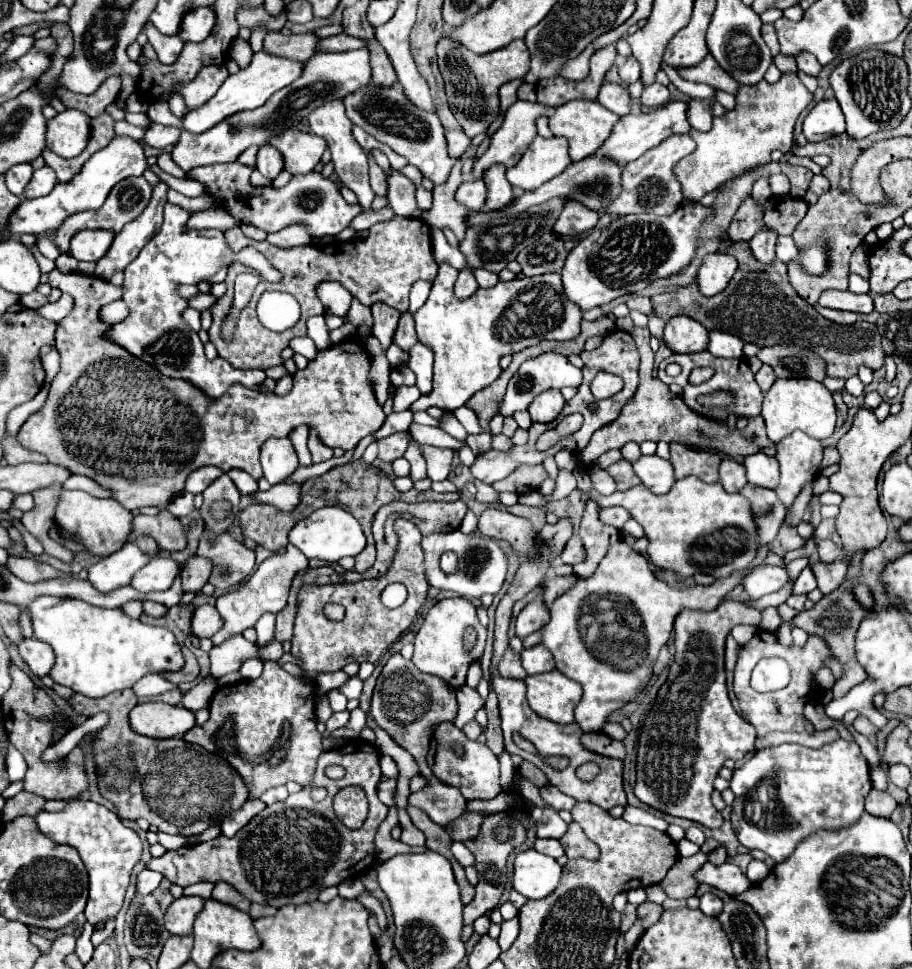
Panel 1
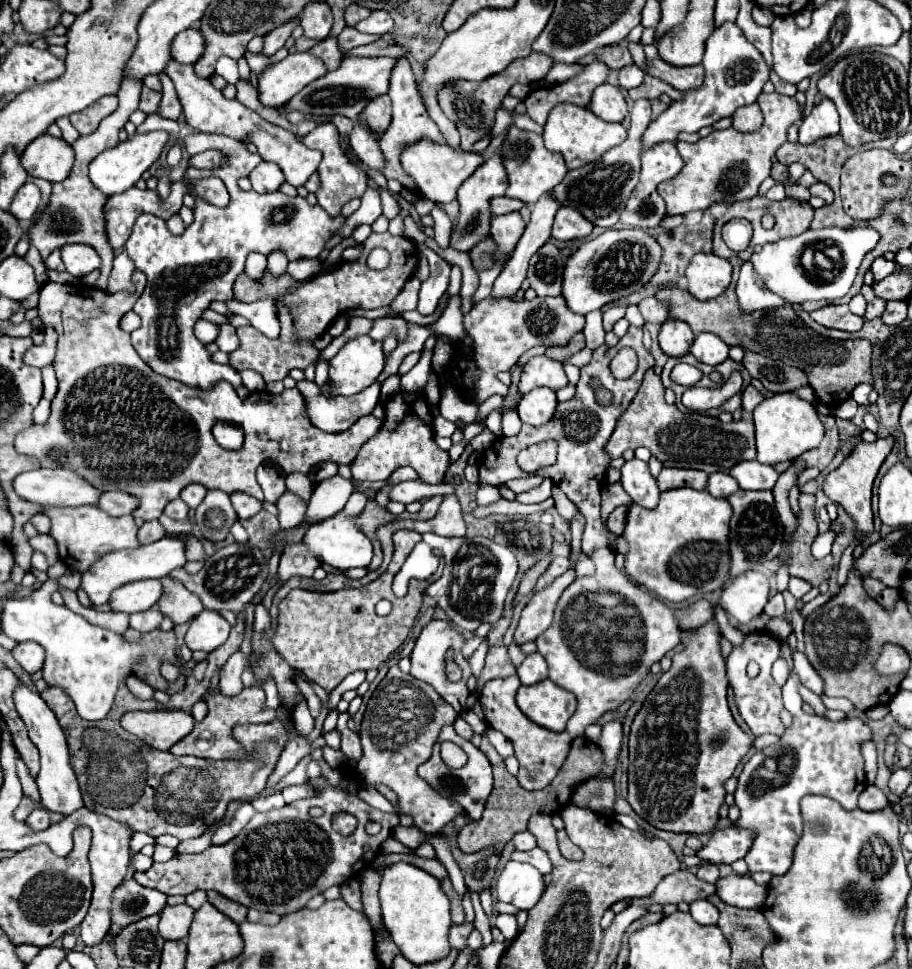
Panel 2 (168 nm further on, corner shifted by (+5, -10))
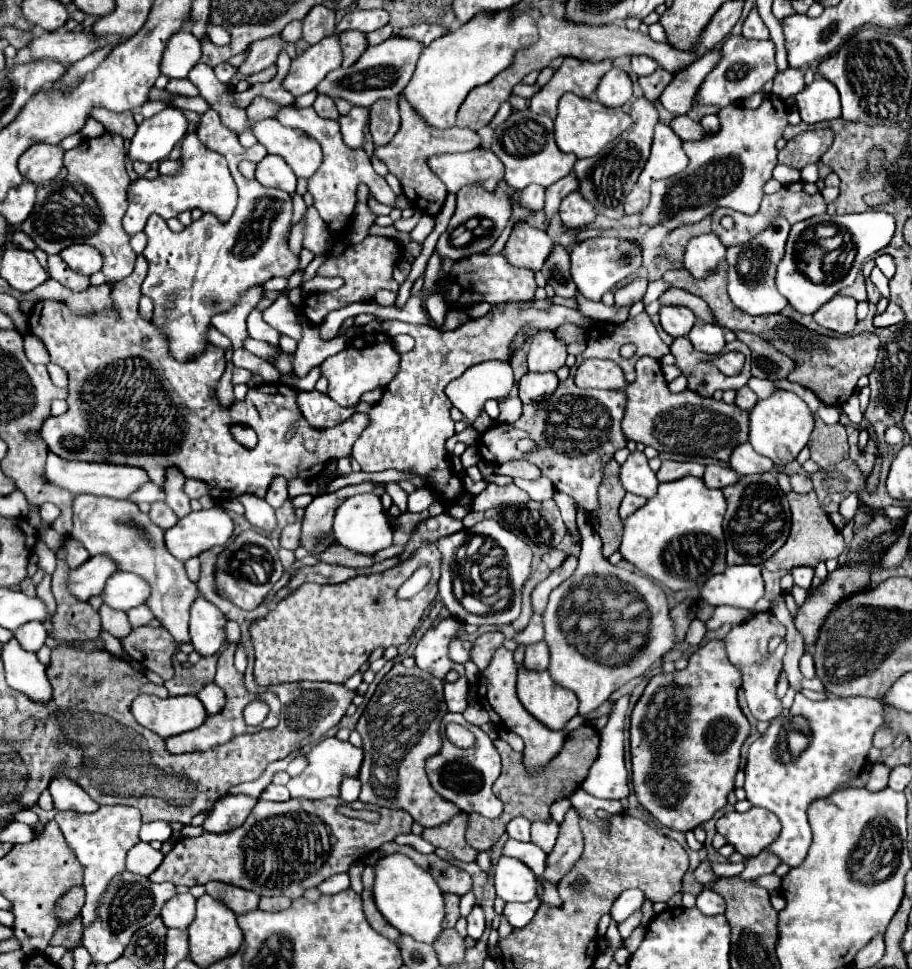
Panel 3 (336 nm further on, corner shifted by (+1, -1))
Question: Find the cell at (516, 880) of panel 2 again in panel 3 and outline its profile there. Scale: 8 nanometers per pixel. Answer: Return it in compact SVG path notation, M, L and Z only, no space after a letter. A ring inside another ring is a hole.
M500 857L496 869L494 869L494 887L496 895L504 901L532 901L538 895L538 879L524 865L522 861L516 861L516 857Z

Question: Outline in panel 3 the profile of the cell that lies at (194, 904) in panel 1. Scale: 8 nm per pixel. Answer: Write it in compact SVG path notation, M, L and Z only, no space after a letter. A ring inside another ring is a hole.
M192 893L176 895L172 897L164 907L162 907L162 921L166 927L176 927L176 929L188 929L190 923L194 921L194 909L196 909L196 899Z

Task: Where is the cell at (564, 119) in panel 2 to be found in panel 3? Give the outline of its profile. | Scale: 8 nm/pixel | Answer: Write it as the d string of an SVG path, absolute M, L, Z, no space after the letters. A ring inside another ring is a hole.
M564 93L564 97L560 97L558 101L558 117L554 119L554 137L562 153L574 153L578 159L584 159L598 155L610 141L620 137L620 133L624 133L628 125L632 125L628 113L604 107L598 101L576 97L574 93Z

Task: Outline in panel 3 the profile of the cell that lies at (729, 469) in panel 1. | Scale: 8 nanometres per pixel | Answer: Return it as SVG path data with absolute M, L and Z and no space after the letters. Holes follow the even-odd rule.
M708 465L702 479L704 479L706 487L722 489L722 487L732 485L738 479L738 475L728 465Z

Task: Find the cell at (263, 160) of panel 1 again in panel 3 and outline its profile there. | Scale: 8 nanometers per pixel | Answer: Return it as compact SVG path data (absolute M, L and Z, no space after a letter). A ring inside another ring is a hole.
M266 155L256 165L256 179L266 187L276 187L288 193L296 191L296 175L288 167L288 163L276 155Z

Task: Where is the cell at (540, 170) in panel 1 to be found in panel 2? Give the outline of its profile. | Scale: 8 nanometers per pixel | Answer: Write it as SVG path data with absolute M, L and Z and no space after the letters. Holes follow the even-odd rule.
M516 126L508 128L502 148L500 148L500 156L502 156L502 164L506 168L506 174L508 174L506 196L520 198L522 202L528 202L528 204L534 204L542 194L546 194L554 186L558 186L568 172L564 158L560 154L552 154L550 150L544 148L542 134L520 130Z

